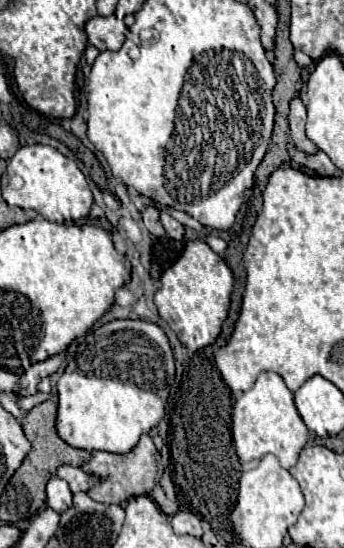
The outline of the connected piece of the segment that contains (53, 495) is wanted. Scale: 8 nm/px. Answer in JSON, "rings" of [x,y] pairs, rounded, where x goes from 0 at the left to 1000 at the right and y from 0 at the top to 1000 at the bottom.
{"rings":[[[163,867],[145,870],[145,878],[134,885],[134,896],[140,896],[140,922],[157,932],[180,936],[180,932],[192,932],[203,925],[203,918],[209,918],[209,896],[203,896],[203,885],[186,874],[174,874]]]}

